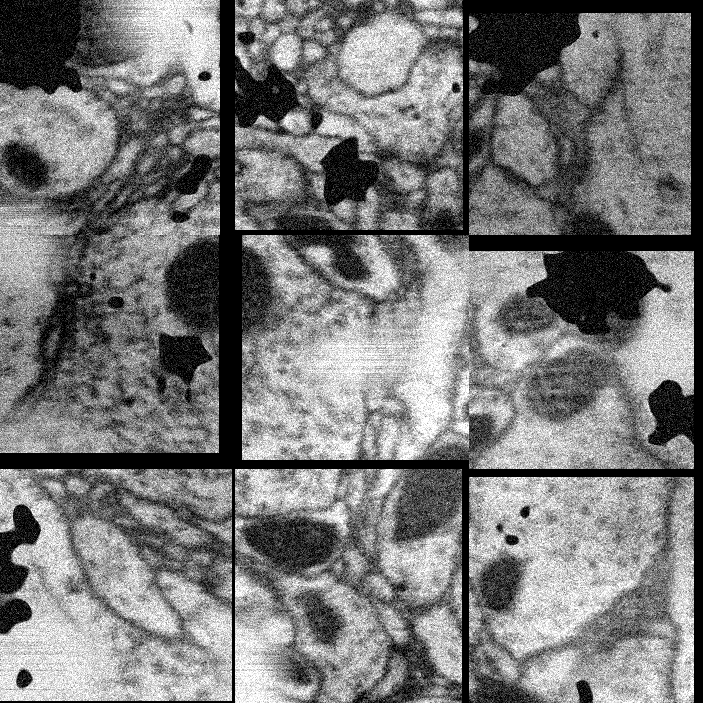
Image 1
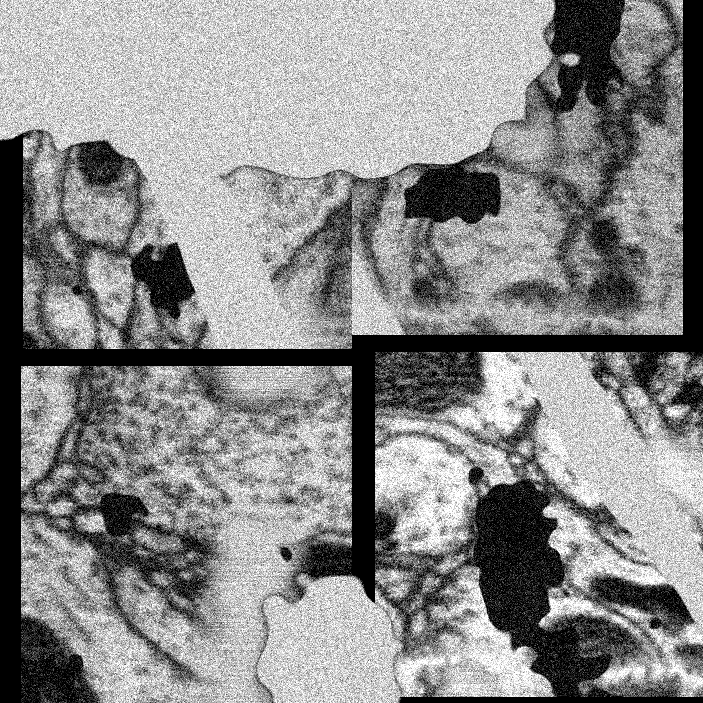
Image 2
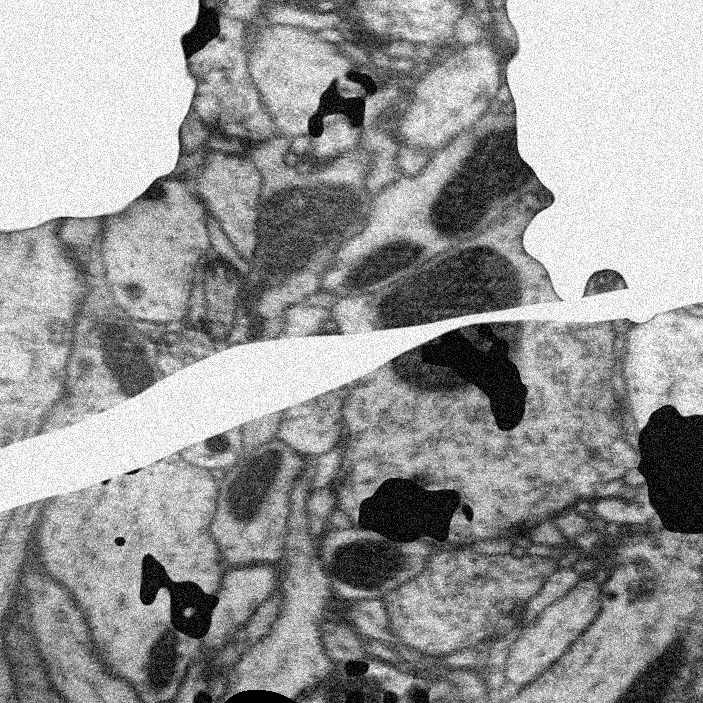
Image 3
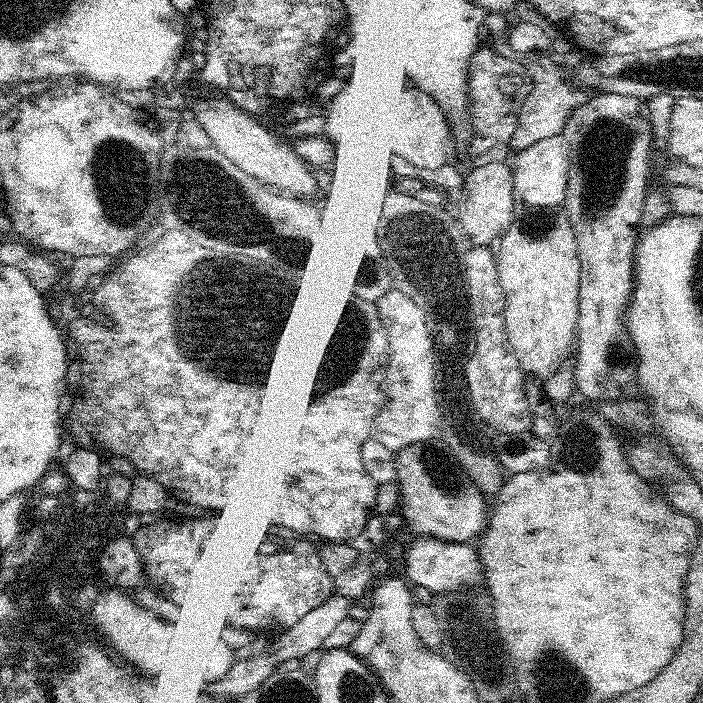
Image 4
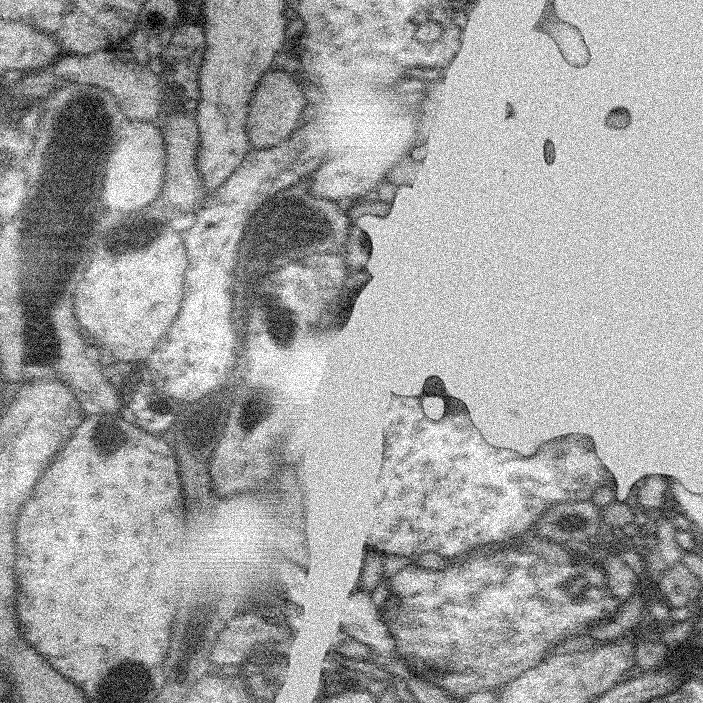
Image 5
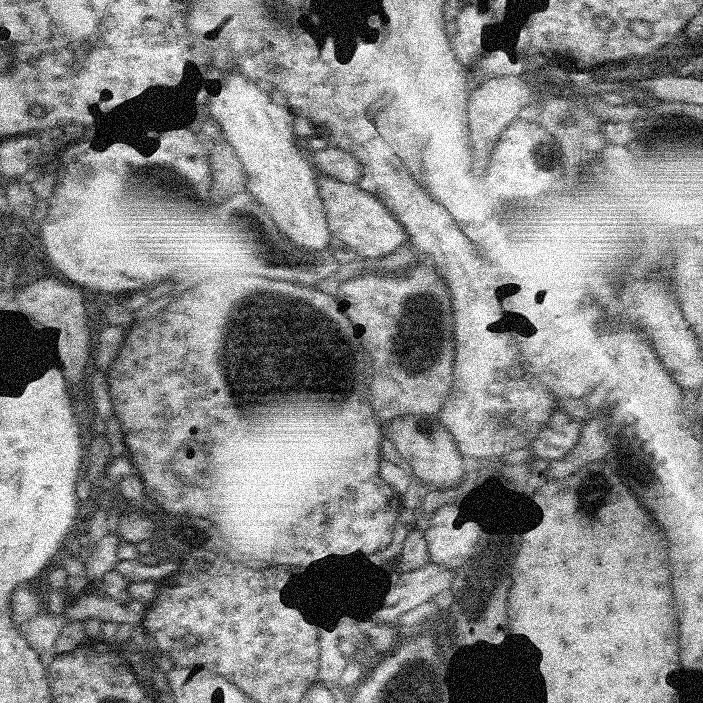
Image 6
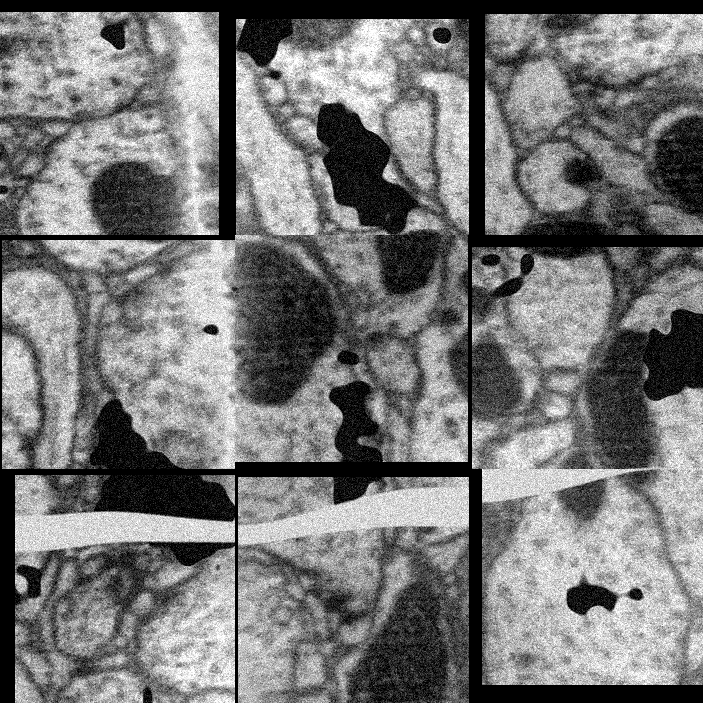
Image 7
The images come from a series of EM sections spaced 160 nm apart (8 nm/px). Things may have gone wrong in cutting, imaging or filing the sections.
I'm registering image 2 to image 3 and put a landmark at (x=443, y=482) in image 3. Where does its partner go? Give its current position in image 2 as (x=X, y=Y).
(x=274, y=506)

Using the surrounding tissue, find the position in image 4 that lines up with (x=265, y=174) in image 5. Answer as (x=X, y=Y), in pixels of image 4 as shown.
(x=438, y=202)

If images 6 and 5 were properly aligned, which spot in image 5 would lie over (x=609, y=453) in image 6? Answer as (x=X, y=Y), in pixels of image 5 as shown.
(x=92, y=422)

